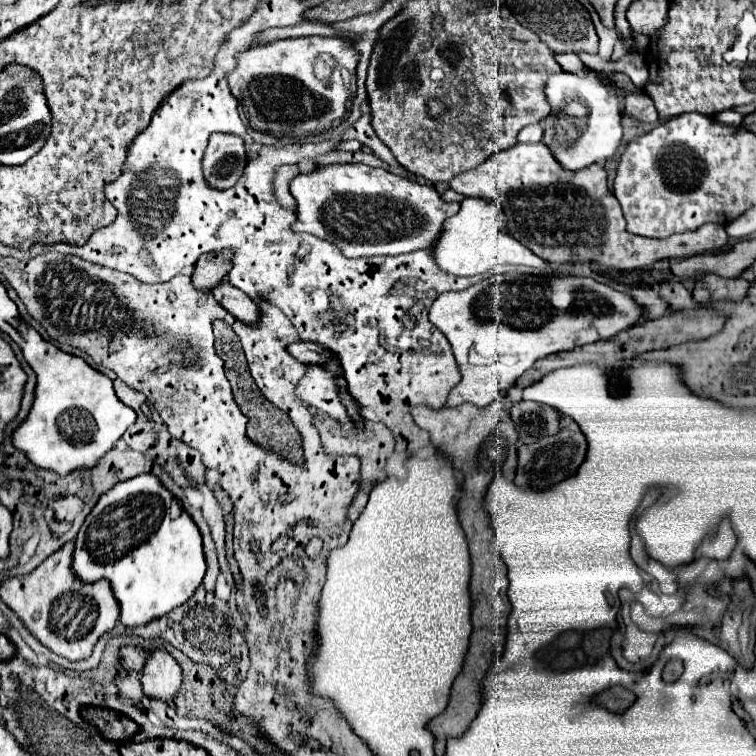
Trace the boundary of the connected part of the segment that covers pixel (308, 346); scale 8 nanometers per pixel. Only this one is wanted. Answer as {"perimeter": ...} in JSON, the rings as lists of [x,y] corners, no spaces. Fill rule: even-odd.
{"perimeter":[[[295,342],[289,346],[289,354],[293,354],[303,364],[319,364],[319,366],[327,364],[333,358],[331,350],[313,342]]]}

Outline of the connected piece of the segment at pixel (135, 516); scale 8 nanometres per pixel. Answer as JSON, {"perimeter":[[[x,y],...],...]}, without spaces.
{"perimeter":[[[141,474],[131,480],[119,482],[117,486],[105,492],[97,506],[91,510],[87,520],[83,522],[79,536],[75,540],[75,554],[73,554],[73,570],[83,582],[97,582],[101,578],[109,580],[115,592],[115,598],[121,604],[121,622],[125,626],[141,626],[159,618],[173,608],[181,606],[183,602],[173,602],[173,586],[185,586],[185,600],[197,590],[205,576],[205,556],[203,556],[203,542],[201,532],[195,522],[189,518],[187,512],[173,520],[169,516],[173,494],[163,488],[163,484],[153,474]]]}

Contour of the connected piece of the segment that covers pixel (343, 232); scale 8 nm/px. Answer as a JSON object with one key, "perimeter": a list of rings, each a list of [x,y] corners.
{"perimeter":[[[365,164],[323,166],[311,174],[299,174],[291,182],[291,194],[297,200],[297,220],[293,222],[293,230],[309,232],[321,240],[337,244],[347,258],[383,254],[393,256],[413,250],[429,250],[437,244],[443,232],[443,222],[459,212],[459,202],[445,202],[433,186],[419,184],[415,180],[395,176],[383,168],[371,168]]]}

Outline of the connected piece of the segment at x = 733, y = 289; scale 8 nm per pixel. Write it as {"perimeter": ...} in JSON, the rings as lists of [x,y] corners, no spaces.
{"perimeter":[[[705,274],[693,286],[693,296],[697,302],[705,304],[705,296],[711,300],[741,300],[749,288],[749,280],[745,278],[723,278]]]}

